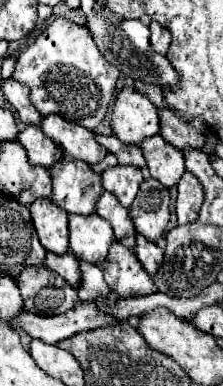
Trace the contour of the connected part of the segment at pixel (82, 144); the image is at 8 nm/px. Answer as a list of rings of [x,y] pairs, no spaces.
[[[46,115],[40,127],[62,149],[66,159],[82,159],[94,165],[106,155],[106,149],[96,143],[94,133],[78,123],[70,123],[58,115]]]

